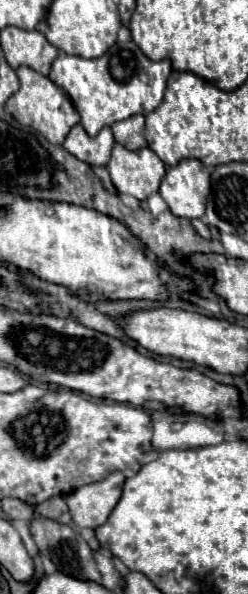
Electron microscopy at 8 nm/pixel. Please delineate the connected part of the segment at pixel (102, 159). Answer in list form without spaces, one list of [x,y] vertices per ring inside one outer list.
[[[81,124],[73,126],[73,130],[67,134],[63,146],[73,156],[77,156],[83,162],[89,162],[93,166],[105,166],[109,162],[109,154],[113,148],[113,132],[109,126],[105,126],[97,136],[89,136]]]

